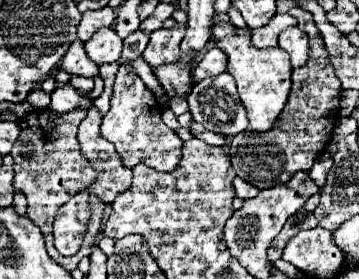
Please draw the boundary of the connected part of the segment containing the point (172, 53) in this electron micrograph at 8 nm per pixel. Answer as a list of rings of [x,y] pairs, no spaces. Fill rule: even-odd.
[[[177,23],[171,29],[157,29],[151,33],[151,41],[143,51],[143,59],[151,67],[159,67],[163,63],[175,63],[179,59],[179,43],[187,33],[187,25]]]

